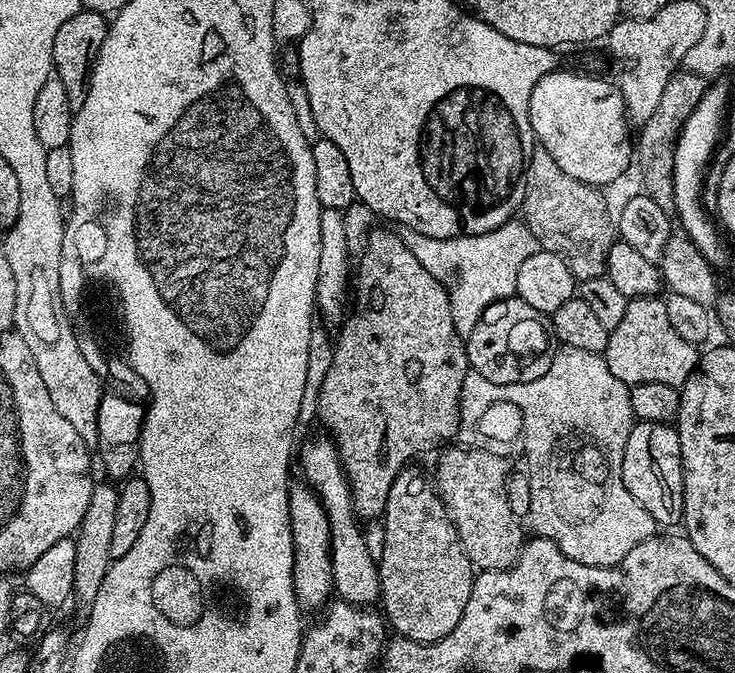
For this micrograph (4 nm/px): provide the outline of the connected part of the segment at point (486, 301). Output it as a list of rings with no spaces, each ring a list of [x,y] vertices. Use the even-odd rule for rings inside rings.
[[[520,218],[507,220],[502,226],[486,234],[455,236],[454,238],[430,238],[426,234],[405,231],[404,245],[430,270],[439,284],[448,290],[450,318],[454,318],[454,330],[461,338],[467,338],[478,326],[478,318],[490,306],[508,296],[516,295],[518,270],[530,254],[541,251],[540,244]]]

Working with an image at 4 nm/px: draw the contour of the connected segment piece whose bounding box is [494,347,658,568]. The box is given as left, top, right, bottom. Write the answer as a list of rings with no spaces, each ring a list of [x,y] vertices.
[[[566,347],[553,351],[550,366],[542,378],[521,384],[497,384],[494,388],[495,394],[503,394],[520,404],[524,417],[527,417],[532,443],[530,458],[534,462],[533,473],[528,478],[528,520],[532,523],[533,533],[554,541],[562,554],[586,566],[614,566],[622,562],[634,546],[646,542],[658,532],[656,520],[642,510],[620,477],[626,438],[630,438],[634,423],[628,390],[629,385],[618,382],[618,378],[610,374],[610,366],[606,366],[601,353]]]

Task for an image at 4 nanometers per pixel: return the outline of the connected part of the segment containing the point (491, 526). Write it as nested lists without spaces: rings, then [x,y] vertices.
[[[456,446],[445,447],[439,453],[441,456],[436,460],[434,483],[446,506],[448,517],[458,530],[462,550],[466,550],[473,569],[489,572],[511,568],[526,543],[526,535],[520,529],[508,502],[508,490],[504,486],[505,465],[494,462],[487,452],[473,450],[468,446],[452,447]]]

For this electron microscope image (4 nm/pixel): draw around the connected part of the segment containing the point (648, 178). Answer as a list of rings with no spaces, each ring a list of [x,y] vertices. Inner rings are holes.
[[[678,70],[666,82],[666,88],[662,90],[662,98],[658,101],[658,106],[654,112],[650,114],[650,118],[646,118],[644,124],[639,125],[638,132],[634,138],[634,164],[640,167],[640,184],[643,195],[654,198],[654,202],[662,210],[662,214],[668,217],[675,217],[676,203],[674,202],[674,150],[678,142],[678,134],[682,130],[682,126],[686,122],[686,118],[690,118],[690,114],[694,114],[694,106],[698,106],[698,102],[702,102],[702,94],[709,86],[709,81],[705,77],[694,74],[687,70]]]

